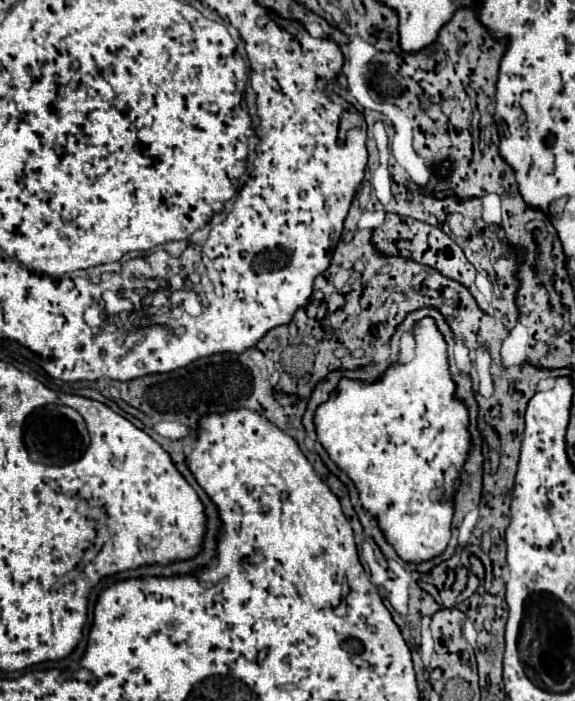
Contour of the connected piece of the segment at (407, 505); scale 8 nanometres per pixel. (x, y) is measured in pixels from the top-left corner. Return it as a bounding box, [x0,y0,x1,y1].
[314,318,472,562]

